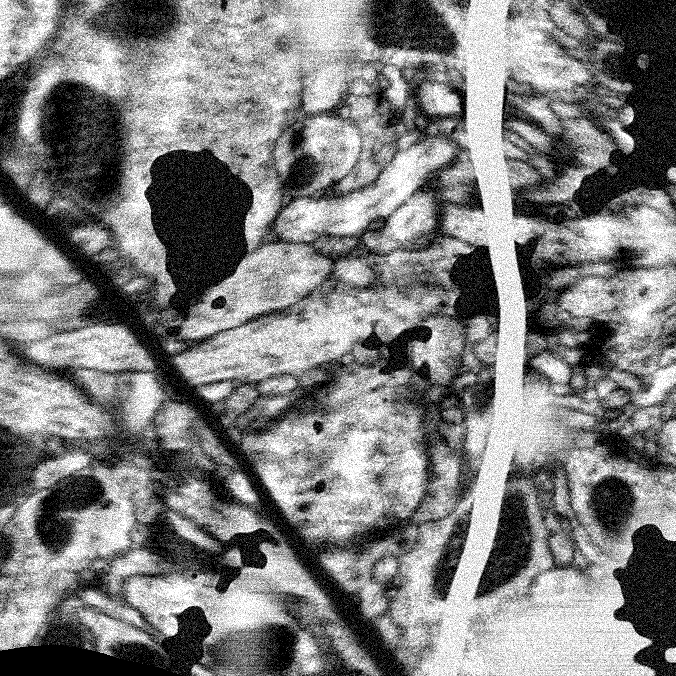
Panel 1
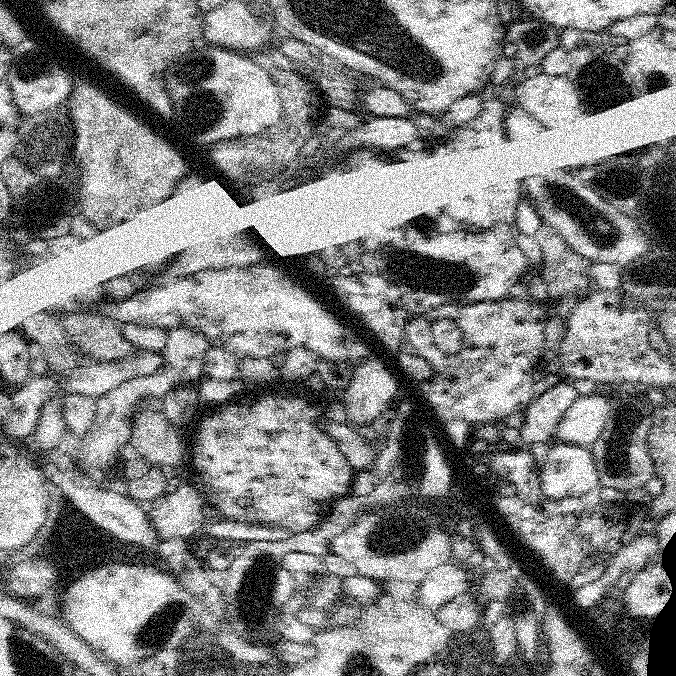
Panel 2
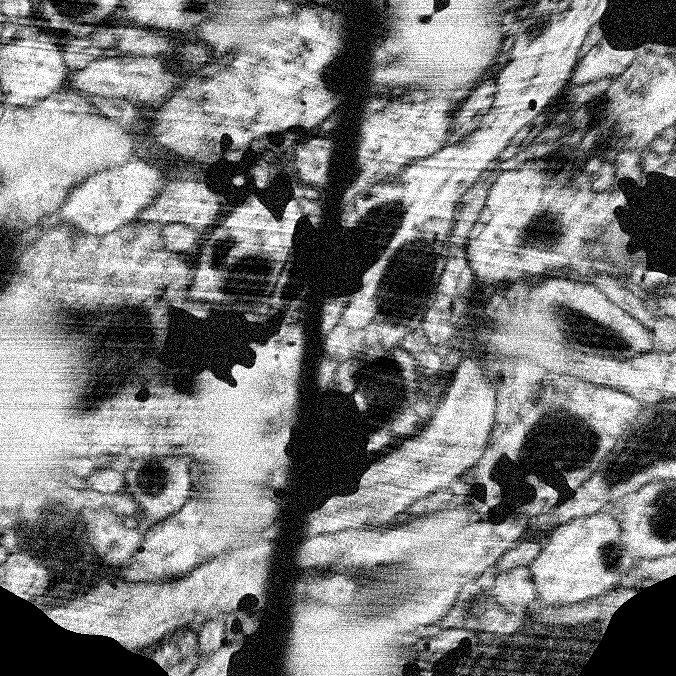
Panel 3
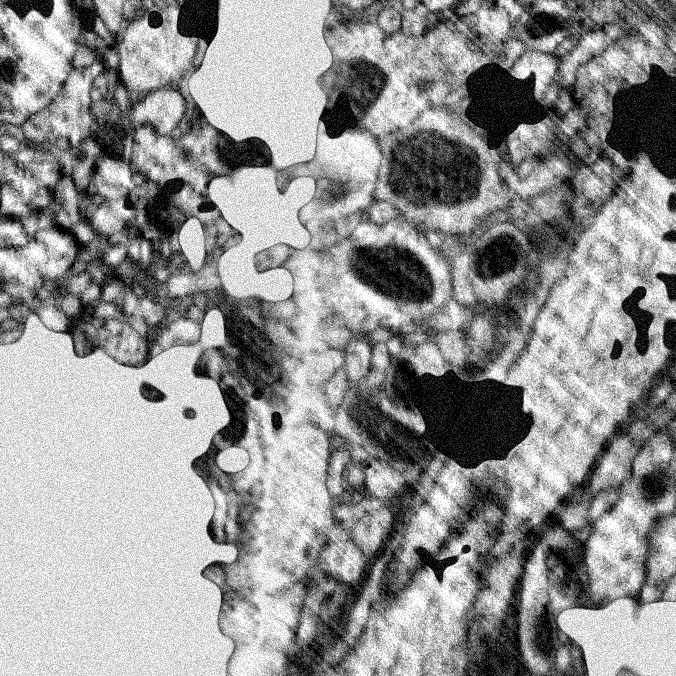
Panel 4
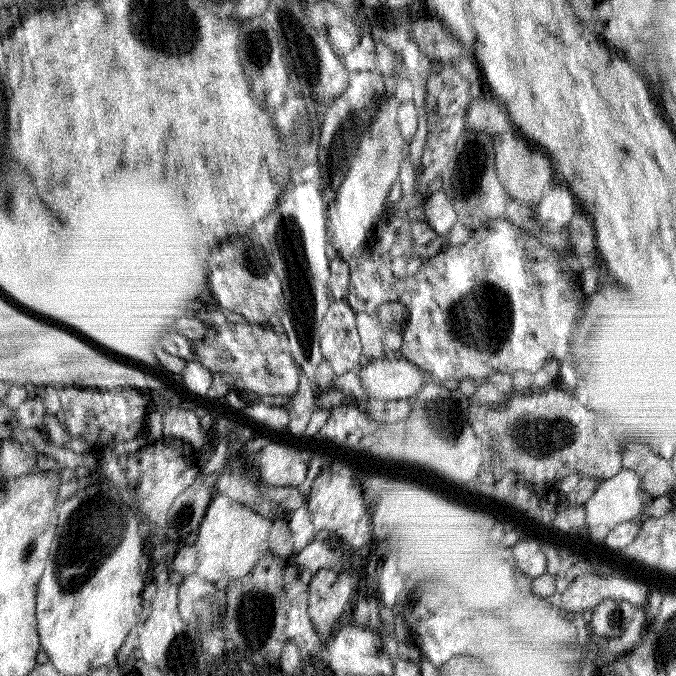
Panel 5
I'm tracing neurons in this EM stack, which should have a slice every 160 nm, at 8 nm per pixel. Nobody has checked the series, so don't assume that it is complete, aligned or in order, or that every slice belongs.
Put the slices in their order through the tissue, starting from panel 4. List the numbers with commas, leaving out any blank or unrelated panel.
4, 5, 1, 2, 3

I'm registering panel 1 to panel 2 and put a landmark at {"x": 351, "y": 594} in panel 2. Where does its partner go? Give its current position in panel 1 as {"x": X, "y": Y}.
{"x": 429, "y": 650}

